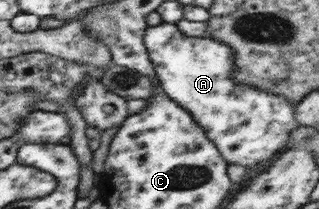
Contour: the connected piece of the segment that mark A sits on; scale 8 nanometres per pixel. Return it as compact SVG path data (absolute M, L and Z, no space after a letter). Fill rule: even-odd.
M163 21L147 26L144 43L165 93L192 114L225 160L257 173L286 150L291 131L300 127L295 118L298 103L285 95L239 84L231 74L236 66L232 47L211 38L185 35L177 24Z

